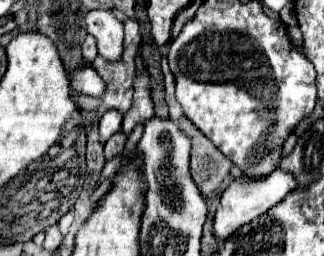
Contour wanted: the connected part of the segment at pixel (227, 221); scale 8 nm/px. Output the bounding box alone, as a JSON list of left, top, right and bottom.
[215,168,297,240]

